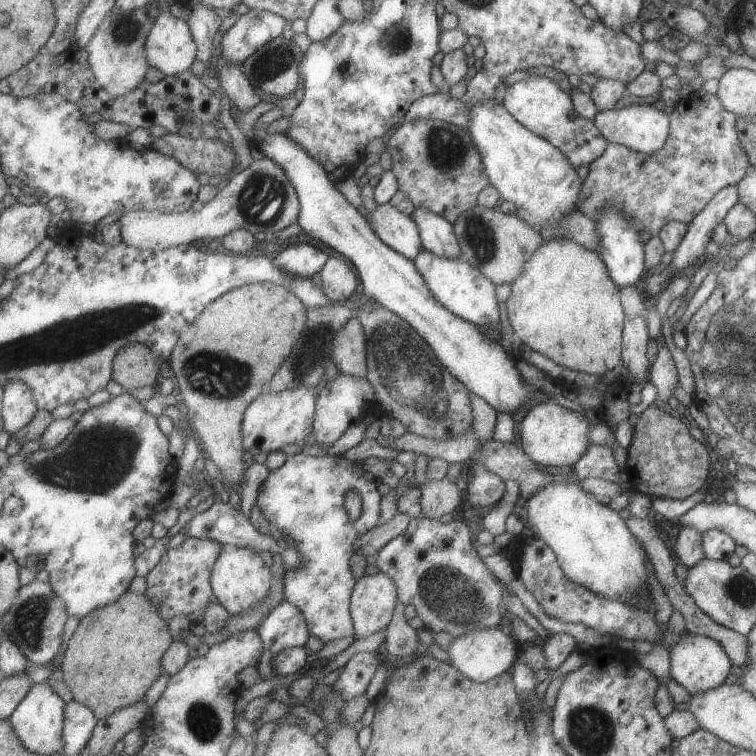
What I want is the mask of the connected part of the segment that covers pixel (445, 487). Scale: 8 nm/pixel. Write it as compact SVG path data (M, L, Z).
M446 478L427 481L419 487L422 516L429 519L439 519L454 512L462 500L460 488Z

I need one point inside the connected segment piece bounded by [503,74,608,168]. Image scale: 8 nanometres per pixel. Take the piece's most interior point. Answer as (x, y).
(538, 103)

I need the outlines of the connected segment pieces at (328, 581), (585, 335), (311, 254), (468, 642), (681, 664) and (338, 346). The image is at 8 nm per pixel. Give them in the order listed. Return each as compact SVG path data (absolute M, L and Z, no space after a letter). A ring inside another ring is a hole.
M302 453L289 457L279 469L273 470L259 496L259 507L266 519L276 524L284 537L295 544L304 556L300 568L289 571L285 576L286 598L304 610L311 625L312 635L322 638L324 642L357 636L352 603L359 580L352 570L352 556L358 553L356 543L360 538L380 525L380 500L383 496L378 491L379 485L372 473L354 462L341 462L338 457ZM350 490L358 490L363 499L362 515L356 521L350 518L346 508L346 496Z
M553 237L542 244L514 280L507 300L507 313L515 338L532 350L575 371L612 375L622 365L622 335L626 315L620 302L620 289L610 278L601 256L569 238Z
M308 242L294 244L274 259L281 269L300 278L312 278L314 274L322 272L326 264L332 260L330 254Z
M486 628L486 630L476 630L468 632L464 636L455 638L448 648L449 663L455 666L462 674L468 676L470 680L478 683L485 683L499 674L512 668L518 658L520 643L510 630L503 628Z
M687 632L686 636L682 636L680 642L672 647L670 660L671 678L686 688L690 695L708 692L708 690L724 684L733 664L719 642L690 632Z
M356 316L336 334L334 340L335 363L341 373L356 378L370 374L369 338L362 321Z

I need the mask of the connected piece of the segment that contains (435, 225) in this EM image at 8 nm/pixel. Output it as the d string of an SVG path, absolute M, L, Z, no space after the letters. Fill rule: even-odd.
M415 208L411 217L419 226L423 249L440 258L461 258L462 250L449 220L424 208Z

